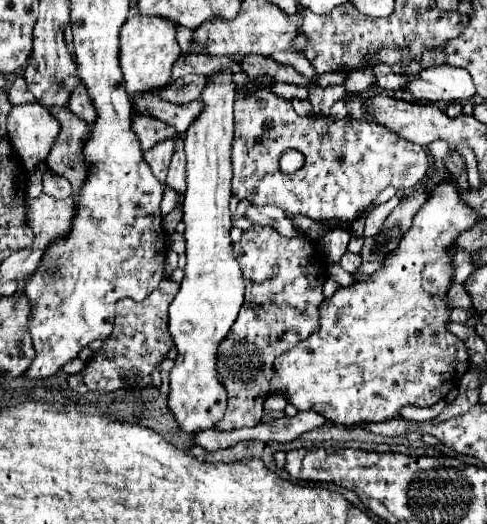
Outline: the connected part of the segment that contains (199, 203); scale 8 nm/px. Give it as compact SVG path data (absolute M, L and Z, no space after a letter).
M217 71L209 77L207 87L201 93L201 101L205 105L203 113L193 121L193 125L185 133L185 155L187 155L187 191L183 201L183 221L187 225L187 267L185 277L181 281L181 289L169 307L169 333L175 339L175 347L179 349L179 357L175 367L169 373L169 411L173 413L179 429L185 433L199 433L213 429L215 423L225 415L225 387L217 375L217 351L221 341L229 335L239 309L243 305L243 273L231 251L231 139L233 139L233 99L235 99L235 83L231 71Z

